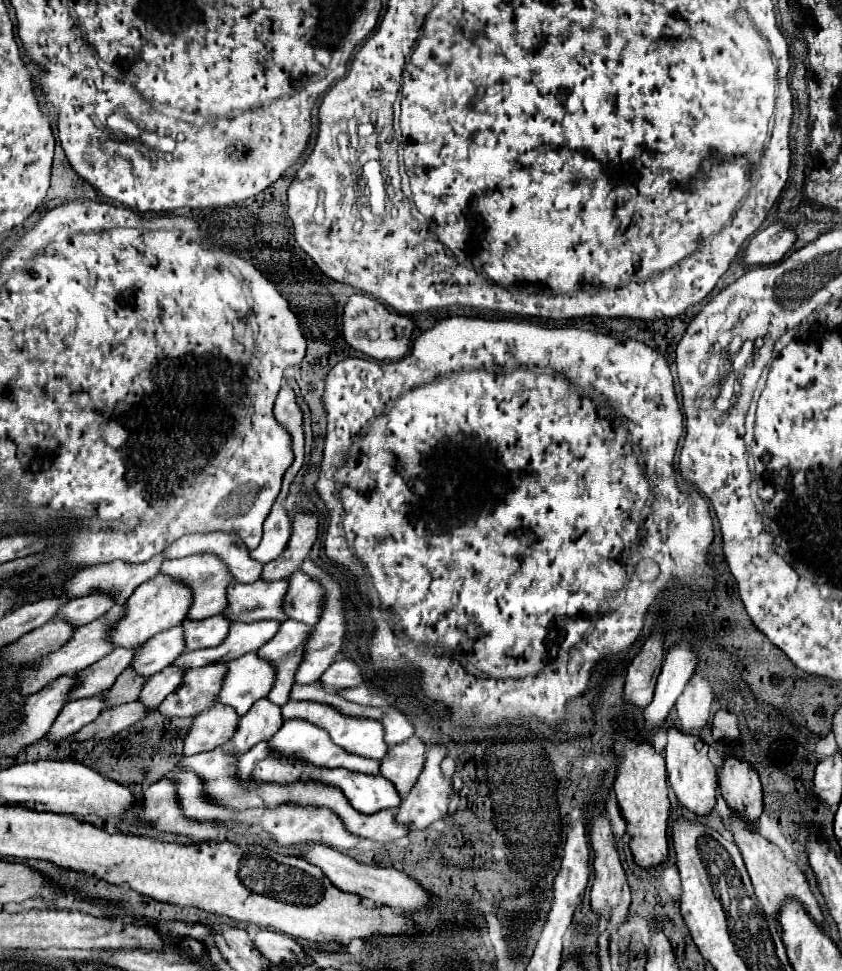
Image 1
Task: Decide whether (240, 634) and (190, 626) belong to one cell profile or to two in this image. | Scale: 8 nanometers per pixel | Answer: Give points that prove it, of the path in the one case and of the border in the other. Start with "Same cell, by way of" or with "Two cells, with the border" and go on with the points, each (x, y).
Two cells, with the border (186, 650), (194, 651), (199, 649), (218, 647), (227, 638), (228, 632), (231, 630), (231, 627), (234, 626), (234, 622)

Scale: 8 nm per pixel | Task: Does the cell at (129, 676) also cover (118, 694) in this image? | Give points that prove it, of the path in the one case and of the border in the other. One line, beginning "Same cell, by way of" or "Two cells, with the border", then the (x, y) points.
Same cell, by way of (127, 686)

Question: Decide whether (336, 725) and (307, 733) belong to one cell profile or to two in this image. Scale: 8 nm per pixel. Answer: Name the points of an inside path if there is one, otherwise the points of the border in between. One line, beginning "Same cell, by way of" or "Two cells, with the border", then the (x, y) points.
Two cells, with the border (284, 720), (306, 719), (308, 722), (327, 730), (329, 737), (331, 737), (333, 743), (336, 743), (336, 746), (349, 751), (349, 753), (378, 761)

